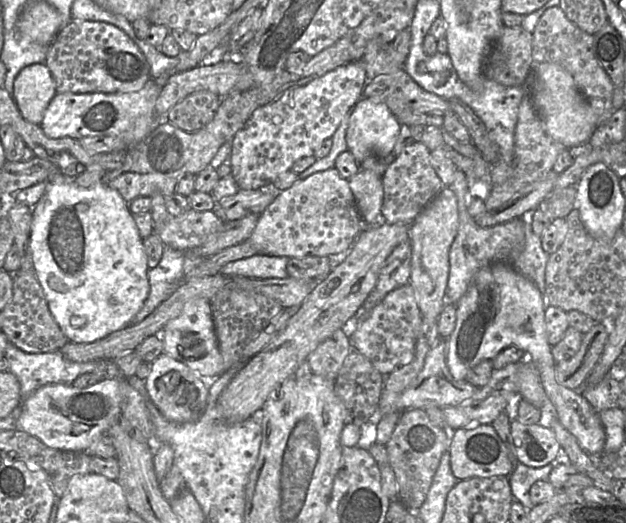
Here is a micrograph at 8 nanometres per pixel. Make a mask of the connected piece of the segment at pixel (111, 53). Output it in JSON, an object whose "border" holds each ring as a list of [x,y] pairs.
{"border":[[[95,21],[70,22],[63,26],[43,64],[52,74],[57,93],[136,92],[151,79],[145,55],[130,37],[115,26]]]}

